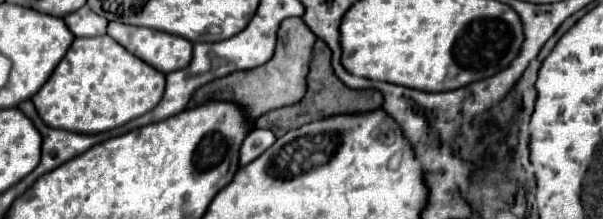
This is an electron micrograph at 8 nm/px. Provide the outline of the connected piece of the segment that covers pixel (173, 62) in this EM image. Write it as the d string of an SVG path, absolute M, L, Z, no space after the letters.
M109 23L107 35L123 45L131 55L143 59L161 73L173 73L187 67L191 61L191 43L177 35L153 31L147 27L129 27L123 23Z

